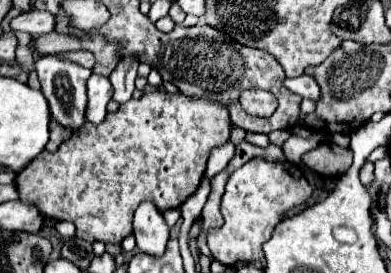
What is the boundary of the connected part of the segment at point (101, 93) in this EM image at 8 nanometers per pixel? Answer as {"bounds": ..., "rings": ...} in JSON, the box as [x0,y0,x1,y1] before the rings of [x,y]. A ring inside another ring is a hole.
{"bounds":[87,74,113,124],"rings":[[[91,74],[87,80],[87,94],[89,94],[89,106],[87,106],[87,122],[99,124],[105,120],[107,104],[113,98],[113,86],[107,76]]]}

